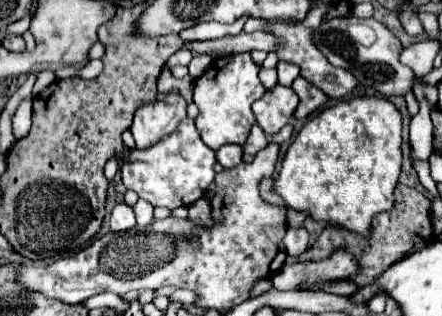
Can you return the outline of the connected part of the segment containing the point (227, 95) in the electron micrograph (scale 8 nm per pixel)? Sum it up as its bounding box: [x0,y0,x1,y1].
[194,53,266,151]

